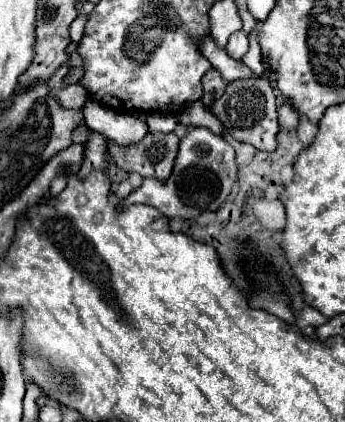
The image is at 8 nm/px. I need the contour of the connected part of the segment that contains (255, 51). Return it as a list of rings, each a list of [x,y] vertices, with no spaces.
[[[258,22],[258,24],[256,24],[256,28],[254,28],[249,34],[249,50],[242,60],[244,64],[246,64],[246,66],[248,66],[257,75],[262,75],[264,72],[261,47],[258,39],[258,35],[260,34],[260,26],[262,26],[262,22]]]

